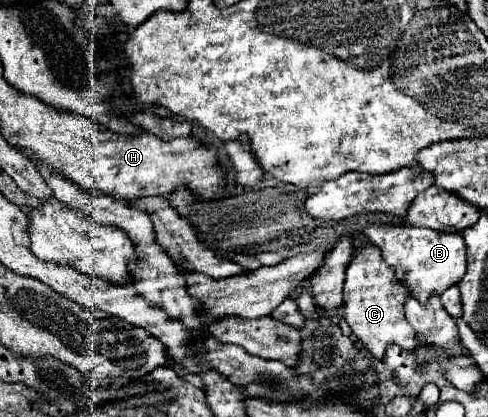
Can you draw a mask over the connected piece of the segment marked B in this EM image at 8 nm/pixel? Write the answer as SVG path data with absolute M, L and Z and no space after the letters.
M370 225L362 235L376 247L380 247L384 261L396 267L396 277L404 281L422 305L432 295L442 295L444 289L458 285L466 273L466 243L460 233L444 233L432 229L420 229L410 225Z

